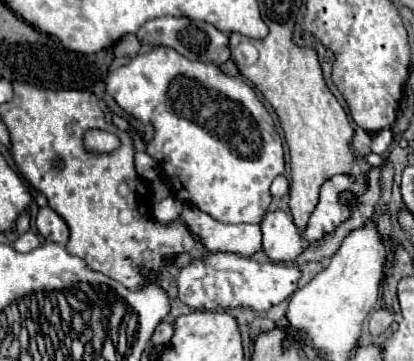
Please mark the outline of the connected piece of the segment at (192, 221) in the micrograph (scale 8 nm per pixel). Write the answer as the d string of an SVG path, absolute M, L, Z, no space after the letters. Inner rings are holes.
M185 205L185 213L181 213L181 219L209 251L229 251L245 257L253 255L255 251L261 251L259 225L219 223L193 205Z

